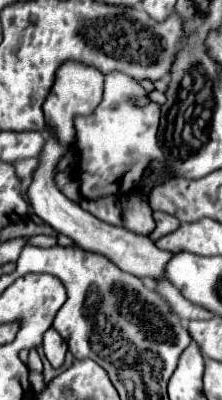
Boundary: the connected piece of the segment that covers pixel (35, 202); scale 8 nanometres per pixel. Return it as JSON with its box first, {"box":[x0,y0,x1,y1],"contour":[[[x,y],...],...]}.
{"box":[28,135,172,279],"contour":[[[46,135],[46,145],[44,151],[40,153],[40,165],[32,177],[32,183],[28,187],[28,197],[30,197],[30,209],[32,213],[36,213],[42,221],[46,221],[48,225],[52,225],[58,233],[68,235],[72,241],[76,241],[82,249],[86,251],[94,251],[100,255],[106,255],[112,263],[116,263],[122,271],[132,273],[136,277],[148,277],[148,279],[158,279],[164,275],[164,267],[170,261],[172,253],[170,251],[162,251],[154,245],[154,241],[146,235],[138,235],[132,233],[126,227],[116,227],[116,225],[108,225],[100,219],[96,219],[94,215],[88,215],[88,211],[84,211],[76,201],[66,199],[66,195],[60,193],[60,189],[54,183],[54,165],[58,163],[58,159],[64,155],[66,151],[56,143],[56,139],[52,135]]]}

